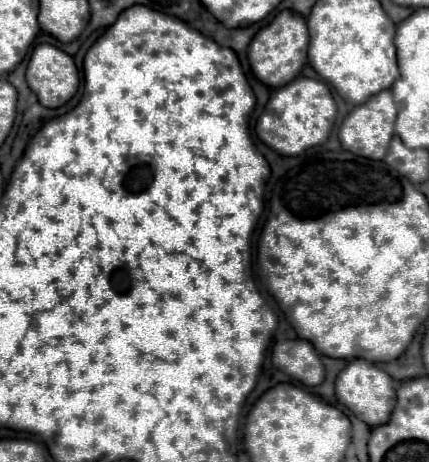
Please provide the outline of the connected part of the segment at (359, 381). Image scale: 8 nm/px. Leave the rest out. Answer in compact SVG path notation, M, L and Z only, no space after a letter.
M353 359L337 375L335 395L337 395L337 401L343 403L349 411L353 411L353 415L357 419L367 423L369 427L377 427L377 425L385 425L385 421L389 421L389 413L393 411L393 405L395 405L395 387L393 385L395 385L395 381L385 371L377 369L373 363Z

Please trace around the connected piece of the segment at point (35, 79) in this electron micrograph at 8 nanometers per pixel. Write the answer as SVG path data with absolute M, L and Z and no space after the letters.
M37 45L27 65L27 83L45 107L65 105L79 89L79 73L73 59L53 47Z

